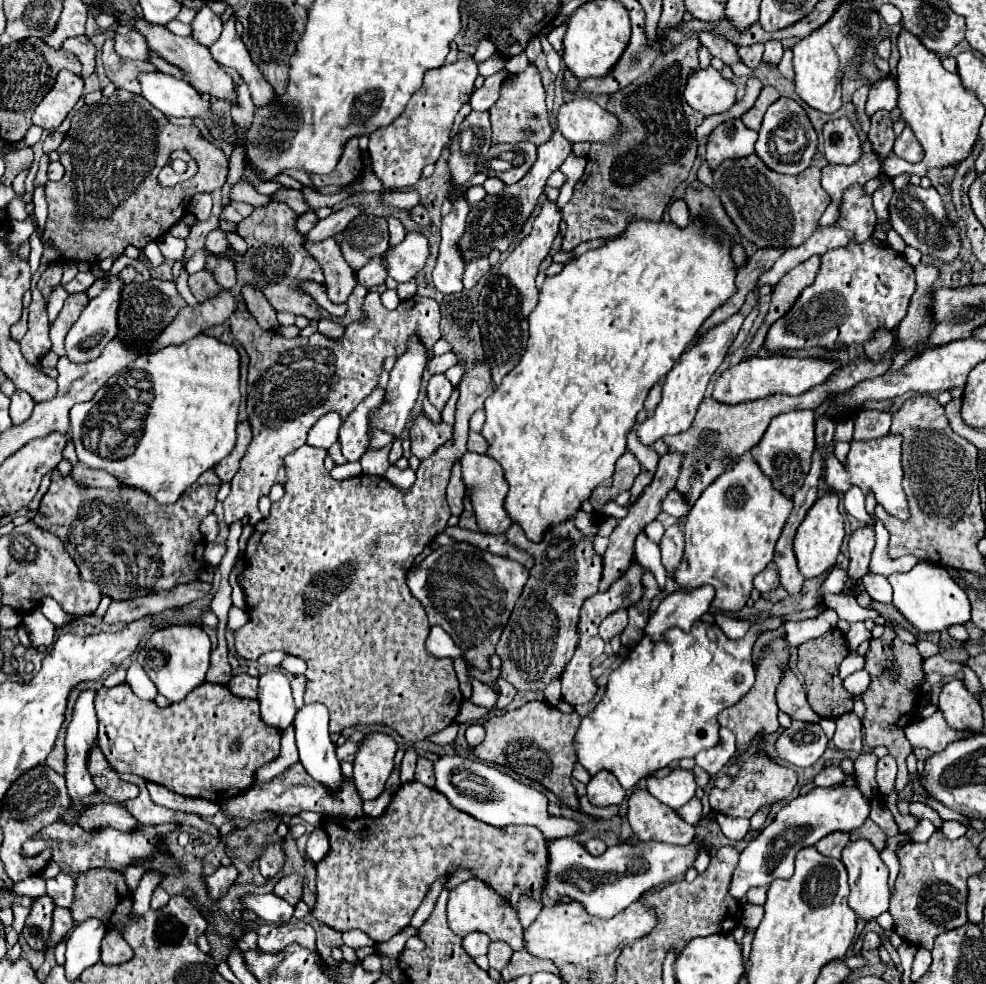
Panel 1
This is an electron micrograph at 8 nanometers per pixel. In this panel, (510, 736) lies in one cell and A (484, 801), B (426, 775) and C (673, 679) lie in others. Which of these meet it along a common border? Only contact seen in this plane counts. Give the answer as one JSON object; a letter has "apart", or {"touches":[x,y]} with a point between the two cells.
{"A":{"touches":[483,761]},"B":"apart","C":{"touches":[575,740]}}

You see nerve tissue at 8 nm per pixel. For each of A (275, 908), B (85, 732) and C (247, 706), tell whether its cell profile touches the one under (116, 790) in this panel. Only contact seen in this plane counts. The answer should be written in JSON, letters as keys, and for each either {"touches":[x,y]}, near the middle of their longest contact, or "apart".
{"A":"apart","B":{"touches":[87,768]},"C":{"touches":[107,759]}}

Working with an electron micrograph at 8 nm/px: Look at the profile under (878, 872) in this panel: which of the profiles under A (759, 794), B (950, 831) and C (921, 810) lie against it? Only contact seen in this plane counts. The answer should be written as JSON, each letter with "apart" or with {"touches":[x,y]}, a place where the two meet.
{"A":"apart","B":"apart","C":"apart"}

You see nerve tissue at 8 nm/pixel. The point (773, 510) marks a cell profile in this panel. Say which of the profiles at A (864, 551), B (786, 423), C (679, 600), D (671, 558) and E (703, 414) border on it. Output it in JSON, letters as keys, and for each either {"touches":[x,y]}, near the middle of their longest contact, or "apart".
{"A":"apart","B":{"touches":[769,478]},"C":{"touches":[702,585]},"D":{"touches":[683,550]},"E":{"touches":[718,477]}}

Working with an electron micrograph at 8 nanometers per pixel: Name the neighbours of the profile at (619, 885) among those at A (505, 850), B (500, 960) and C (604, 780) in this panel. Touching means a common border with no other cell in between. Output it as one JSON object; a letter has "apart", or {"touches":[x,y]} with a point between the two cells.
{"A":{"touches":[547,870]},"B":"apart","C":"apart"}

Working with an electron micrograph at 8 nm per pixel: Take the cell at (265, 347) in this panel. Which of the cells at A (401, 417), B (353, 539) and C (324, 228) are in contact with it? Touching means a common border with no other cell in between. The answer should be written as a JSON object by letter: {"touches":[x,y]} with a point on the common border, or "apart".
{"A":{"touches":[407,345]},"B":{"touches":[284,459]},"C":"apart"}

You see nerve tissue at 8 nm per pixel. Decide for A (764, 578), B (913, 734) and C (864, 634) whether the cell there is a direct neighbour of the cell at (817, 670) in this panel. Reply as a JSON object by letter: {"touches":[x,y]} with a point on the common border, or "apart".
{"A":"apart","B":"apart","C":{"touches":[847,644]}}

